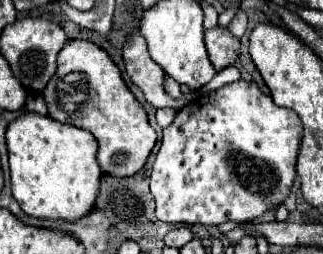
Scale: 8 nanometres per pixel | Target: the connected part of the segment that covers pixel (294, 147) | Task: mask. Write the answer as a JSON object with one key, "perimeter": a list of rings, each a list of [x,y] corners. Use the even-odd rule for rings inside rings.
{"perimeter":[[[237,80],[183,106],[173,124],[163,130],[161,148],[151,172],[151,194],[157,202],[155,216],[173,224],[221,224],[251,222],[265,210],[281,204],[295,180],[295,160],[303,138],[297,112],[277,106],[255,82]]]}

